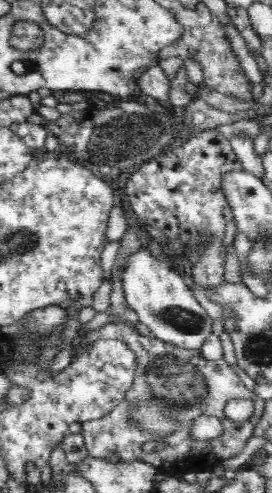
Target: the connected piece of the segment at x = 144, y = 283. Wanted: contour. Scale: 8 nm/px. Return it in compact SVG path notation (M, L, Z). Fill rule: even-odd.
M140 247L128 255L120 271L120 282L128 307L138 315L138 322L162 342L188 350L199 350L212 334L212 319L193 292L186 287L180 273L166 261L159 262L148 248Z

